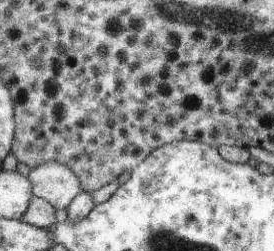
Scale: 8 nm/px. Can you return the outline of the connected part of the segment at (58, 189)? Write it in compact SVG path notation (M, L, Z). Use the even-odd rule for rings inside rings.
M54 160L35 165L32 169L29 169L27 178L31 183L32 195L45 199L55 210L65 209L72 198L82 191L79 177L74 175L67 165Z

